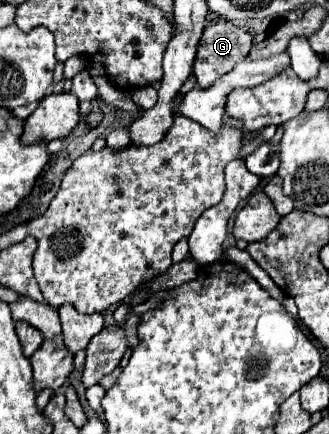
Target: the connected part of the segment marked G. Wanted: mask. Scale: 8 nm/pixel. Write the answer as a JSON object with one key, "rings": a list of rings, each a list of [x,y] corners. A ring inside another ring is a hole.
{"rings":[[[210,20],[198,44],[194,74],[200,88],[212,86],[220,76],[228,74],[242,62],[252,46],[252,34],[228,20]]]}

